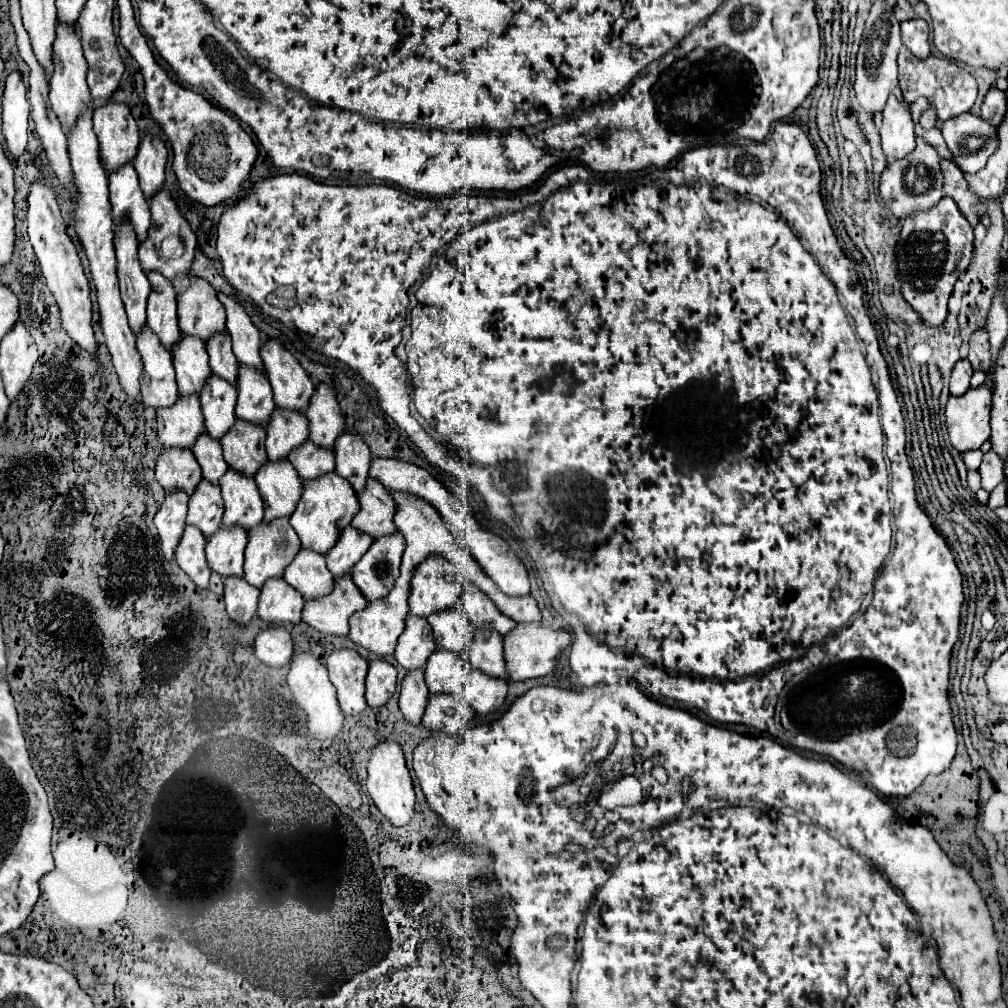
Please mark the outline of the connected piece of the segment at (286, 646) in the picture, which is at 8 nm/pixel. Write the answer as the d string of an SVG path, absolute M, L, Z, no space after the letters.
M266 628L254 640L254 650L260 662L272 668L284 668L294 656L294 644L284 628Z

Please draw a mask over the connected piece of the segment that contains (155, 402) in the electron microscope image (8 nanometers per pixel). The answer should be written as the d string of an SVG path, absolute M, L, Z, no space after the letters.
M146 328L136 336L136 348L144 360L144 384L142 402L146 408L168 408L178 400L176 372L172 364L172 354L162 348L160 340Z

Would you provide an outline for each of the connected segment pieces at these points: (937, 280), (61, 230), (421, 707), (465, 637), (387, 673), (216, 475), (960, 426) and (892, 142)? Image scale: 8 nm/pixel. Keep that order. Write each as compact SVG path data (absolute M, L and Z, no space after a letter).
M942 198L932 210L908 216L902 226L900 242L896 244L898 276L902 282L904 300L920 314L928 328L938 328L946 320L946 306L958 276L968 268L972 258L974 232L952 198Z
M32 184L32 192L28 196L28 238L32 242L34 254L40 262L46 284L60 308L62 328L68 332L74 344L86 350L90 356L98 356L98 342L92 330L92 300L90 300L90 284L84 274L84 266L76 252L74 242L66 234L64 220L60 216L58 202L50 186Z
M408 672L400 690L400 712L404 720L408 720L412 726L418 726L422 722L428 698L430 692L424 684L424 672Z
M460 606L452 608L452 612L440 612L440 616L432 616L428 624L434 630L434 642L440 650L448 650L460 656L466 656L470 640L472 640L472 626L464 620L464 612Z
M372 660L366 676L366 700L370 708L384 706L396 692L398 672L384 660Z
M208 434L200 436L196 442L196 448L192 450L194 458L198 460L202 468L202 478L210 484L220 484L220 478L228 472L228 464L222 456L222 446L216 444L216 440L208 440Z
M984 386L970 388L960 398L948 398L946 428L958 452L978 450L990 438L990 408L992 392Z
M894 96L888 98L884 112L882 112L882 150L888 162L900 160L908 156L916 142L914 142L914 122L906 102L896 100Z

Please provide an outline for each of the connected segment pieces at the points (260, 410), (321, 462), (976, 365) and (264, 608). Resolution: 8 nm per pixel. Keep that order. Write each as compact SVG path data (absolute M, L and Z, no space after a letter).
M240 368L240 380L236 390L236 418L266 428L276 410L268 378L256 376L256 372L248 372L248 368Z
M310 440L308 444L304 444L304 448L300 448L300 452L292 452L288 460L302 480L314 480L336 470L334 452L324 452L322 448L316 448Z
M980 328L968 340L968 360L974 370L988 370L990 356L988 356L988 334Z
M268 580L260 594L258 618L262 618L270 626L298 624L302 622L302 608L304 600L300 592L288 588L284 580Z

